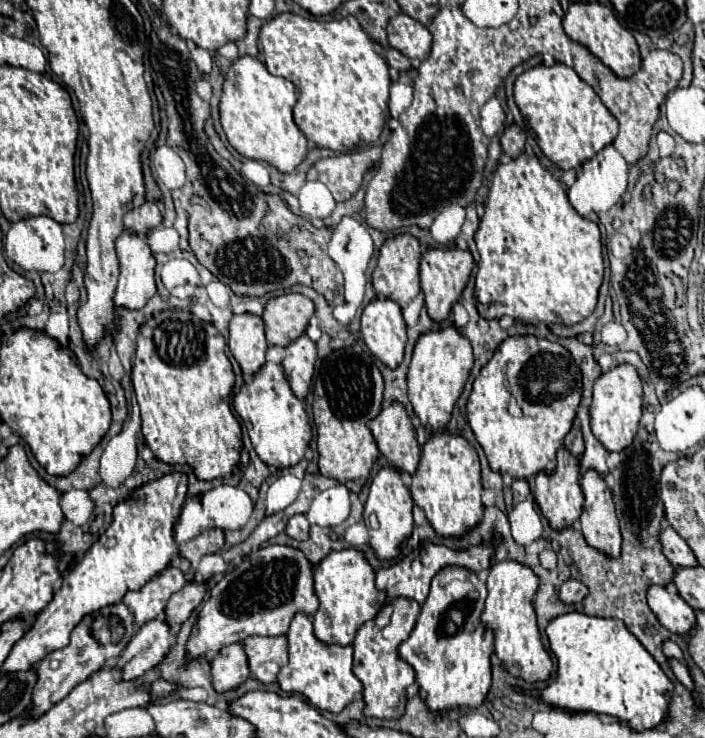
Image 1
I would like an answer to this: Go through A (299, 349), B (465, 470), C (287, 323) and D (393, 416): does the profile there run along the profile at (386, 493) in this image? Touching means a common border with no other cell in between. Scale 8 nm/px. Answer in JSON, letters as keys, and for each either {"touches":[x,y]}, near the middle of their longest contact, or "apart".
{"A":"apart","B":{"touches":[411,496]},"C":"apart","D":{"touches":[395,467]}}

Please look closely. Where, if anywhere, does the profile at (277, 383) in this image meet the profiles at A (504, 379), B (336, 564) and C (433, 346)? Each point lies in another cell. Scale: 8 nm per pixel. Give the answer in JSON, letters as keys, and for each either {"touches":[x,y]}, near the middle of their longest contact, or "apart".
{"A":"apart","B":"apart","C":"apart"}

